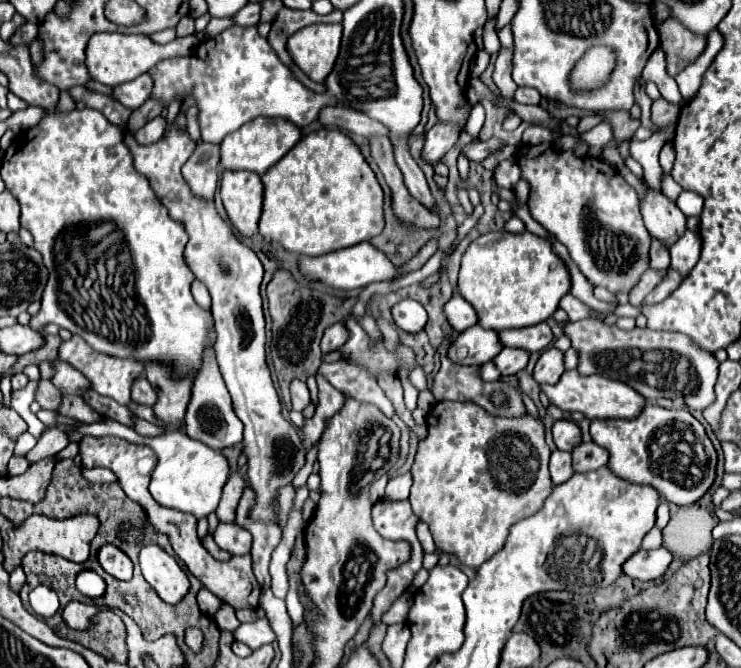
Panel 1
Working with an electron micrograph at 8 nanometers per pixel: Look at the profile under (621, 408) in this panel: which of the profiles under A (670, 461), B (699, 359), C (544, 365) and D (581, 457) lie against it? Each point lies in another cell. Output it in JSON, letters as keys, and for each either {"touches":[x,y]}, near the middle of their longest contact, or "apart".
{"A":{"touches":[620,418]},"B":{"touches":[613,379]},"C":{"touches":[553,383]},"D":"apart"}

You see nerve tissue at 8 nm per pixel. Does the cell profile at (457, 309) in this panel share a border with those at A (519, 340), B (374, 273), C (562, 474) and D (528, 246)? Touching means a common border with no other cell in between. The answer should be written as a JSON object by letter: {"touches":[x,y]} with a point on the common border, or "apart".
{"A":"apart","B":"apart","C":"apart","D":{"touches":[471,305]}}

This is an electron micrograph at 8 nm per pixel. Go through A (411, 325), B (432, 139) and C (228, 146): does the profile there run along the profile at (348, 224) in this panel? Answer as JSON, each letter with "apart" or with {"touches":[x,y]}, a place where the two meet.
{"A":"apart","B":"apart","C":{"touches":[283,156]}}

